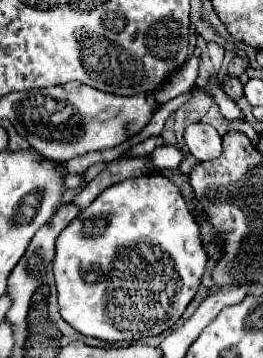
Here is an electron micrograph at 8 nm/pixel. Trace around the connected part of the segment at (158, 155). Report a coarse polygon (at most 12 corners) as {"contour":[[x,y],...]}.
{"contour":[[164,144],[148,154],[152,168],[176,168],[182,152]]}

